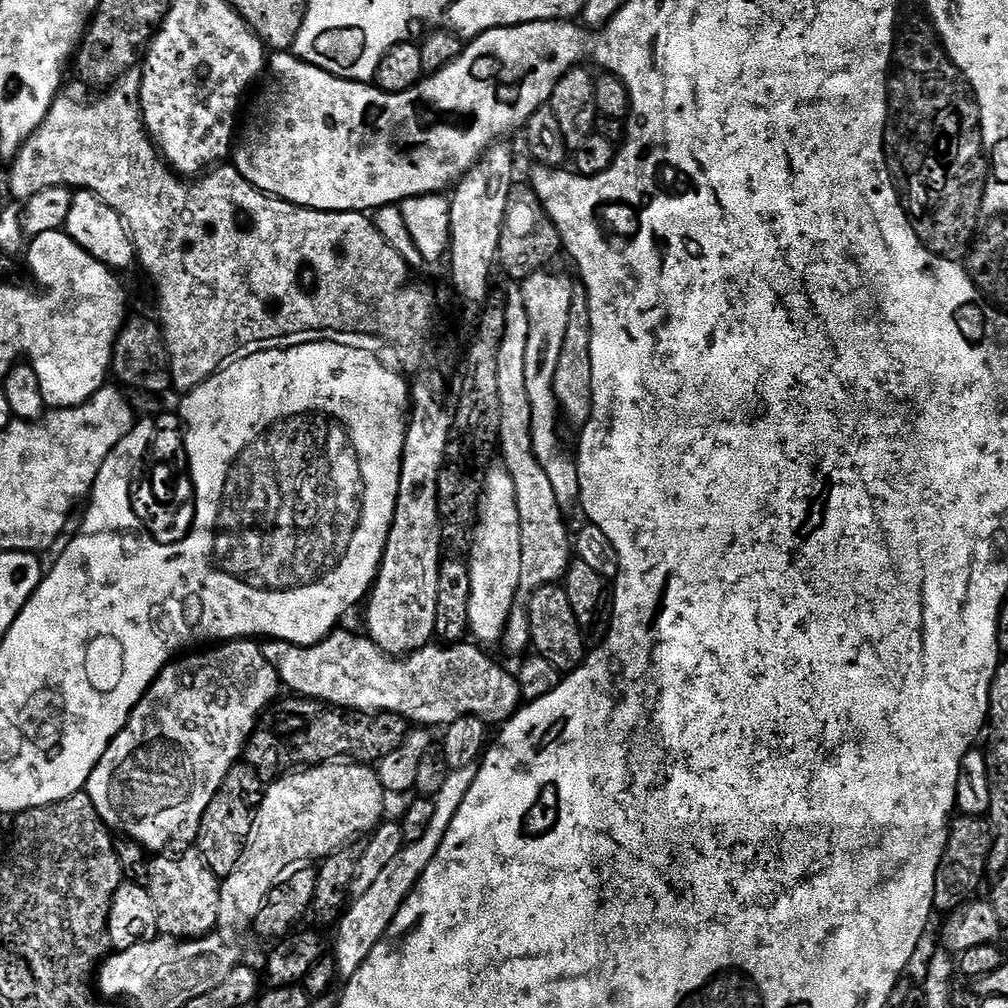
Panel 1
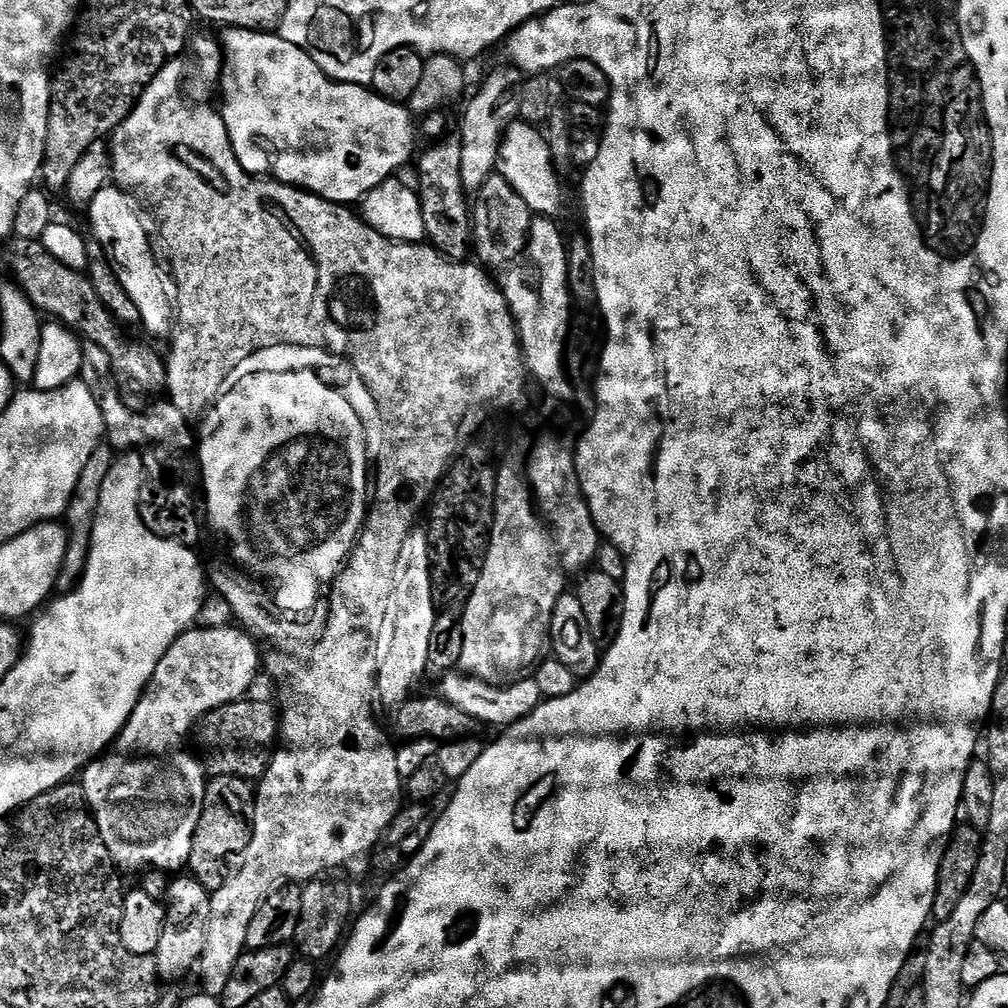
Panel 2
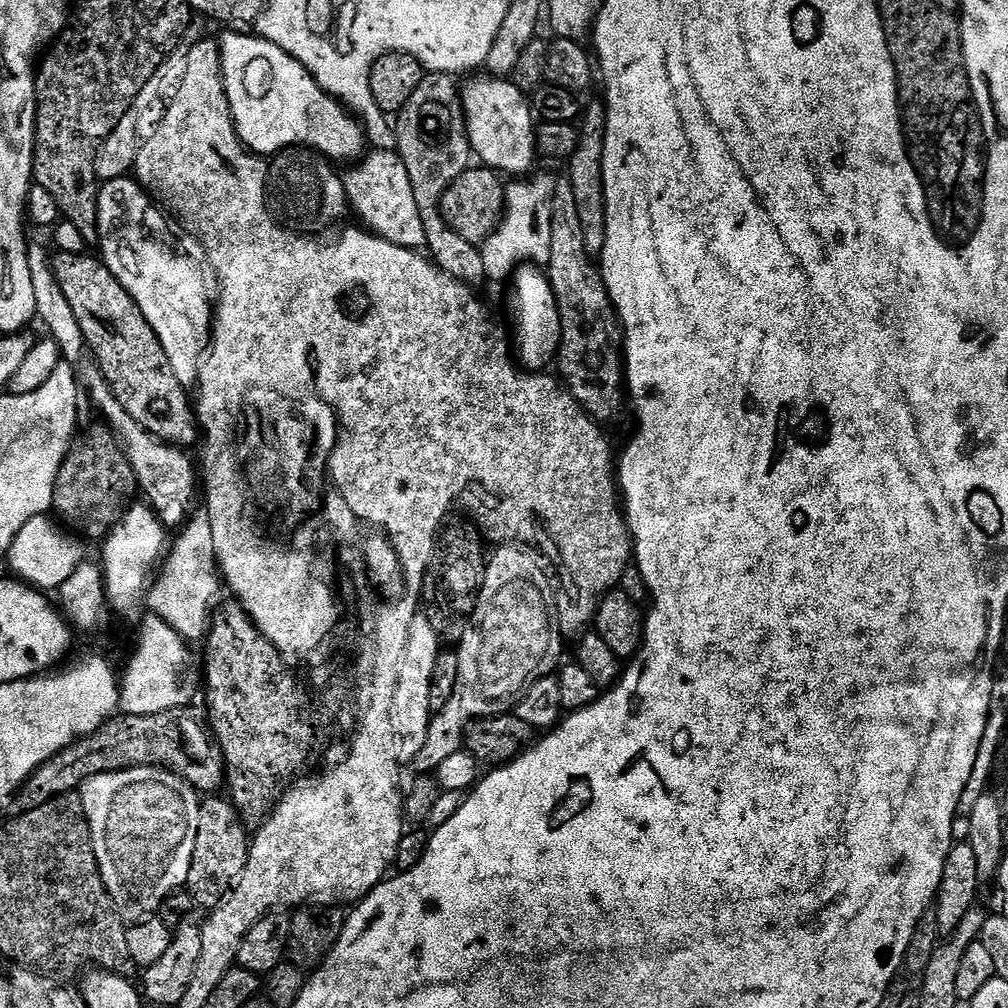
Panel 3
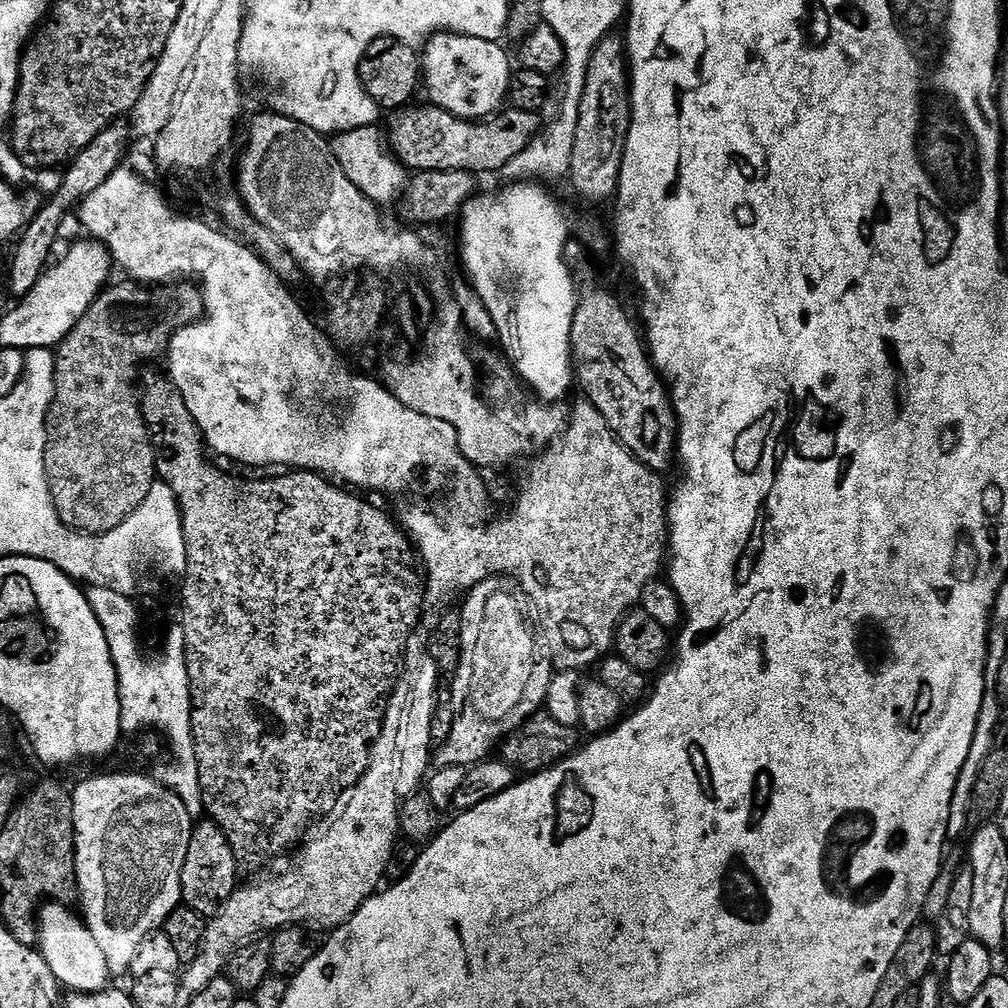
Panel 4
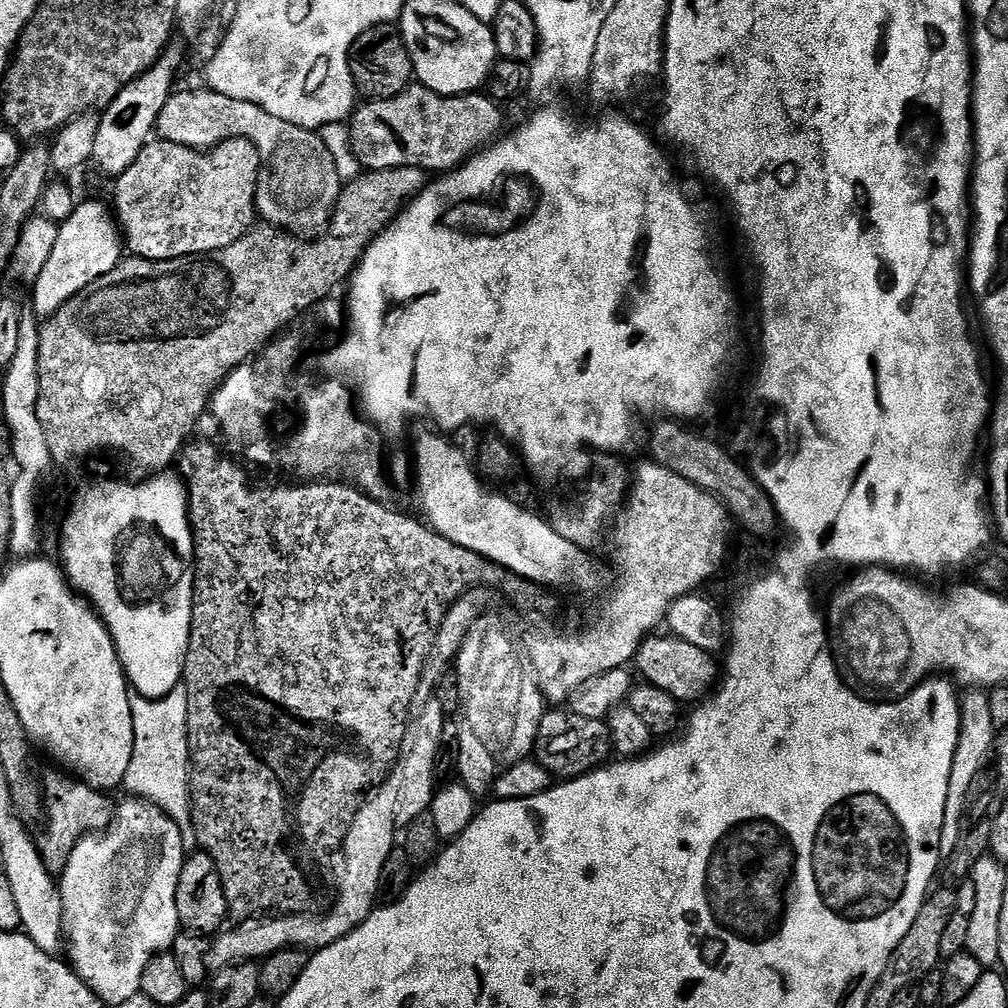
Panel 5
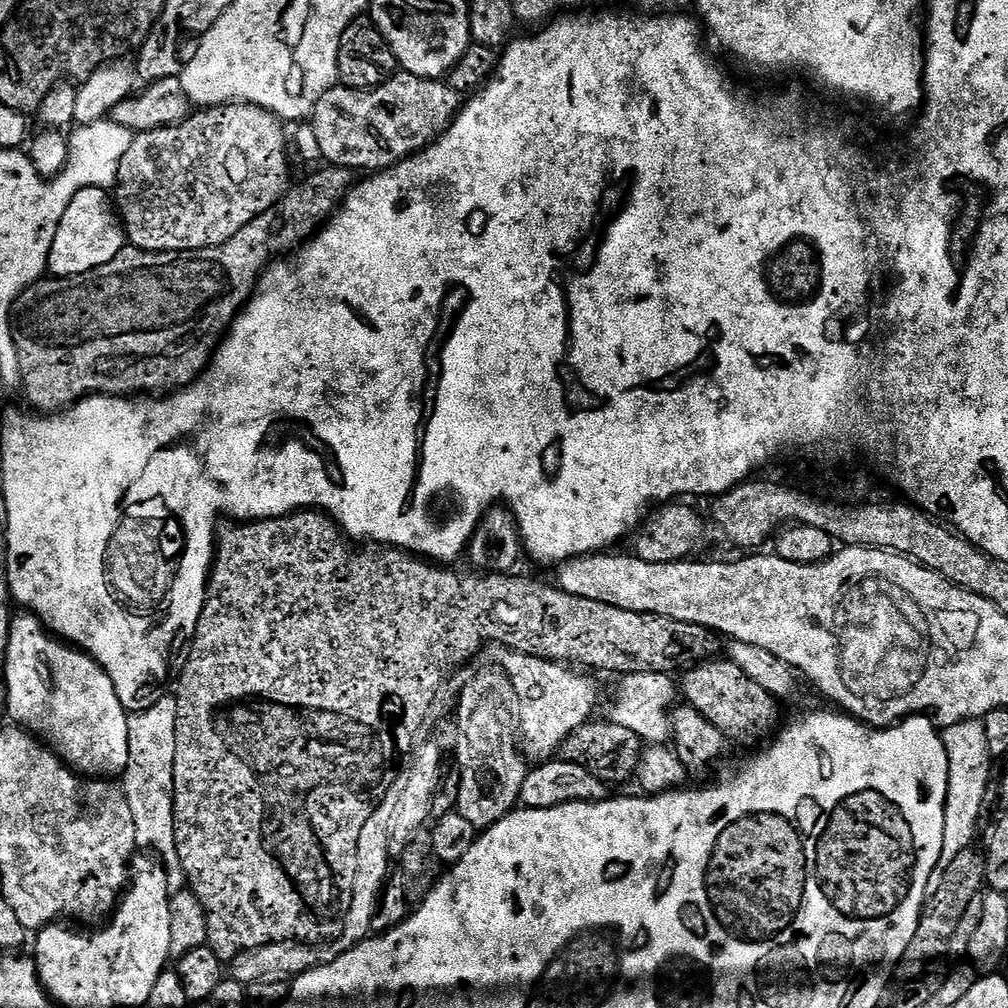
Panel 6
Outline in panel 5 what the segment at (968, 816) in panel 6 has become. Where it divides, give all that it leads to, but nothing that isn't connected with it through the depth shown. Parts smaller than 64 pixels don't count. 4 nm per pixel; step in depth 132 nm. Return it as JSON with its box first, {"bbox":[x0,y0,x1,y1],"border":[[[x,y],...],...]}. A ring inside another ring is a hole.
{"bbox":[939,689,996,859],"border":[[[969,689],[961,697],[960,732],[955,747],[954,762],[951,763],[950,786],[947,788],[946,814],[943,816],[942,838],[939,839],[941,857],[946,859],[954,852],[955,843],[961,830],[962,807],[965,806],[966,791],[969,790],[981,764],[993,744],[996,729],[991,721],[988,695],[981,689]]]}

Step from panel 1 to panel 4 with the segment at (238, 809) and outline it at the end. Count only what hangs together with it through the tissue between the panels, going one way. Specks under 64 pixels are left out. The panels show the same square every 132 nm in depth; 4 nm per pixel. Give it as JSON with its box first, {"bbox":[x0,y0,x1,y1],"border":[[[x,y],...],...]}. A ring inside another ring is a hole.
{"bbox":[181,819,238,916],"border":[[[201,819],[192,829],[190,846],[186,850],[186,862],[182,862],[181,901],[200,916],[216,916],[224,903],[236,892],[236,868],[238,869],[238,861],[226,834],[214,821]]]}

